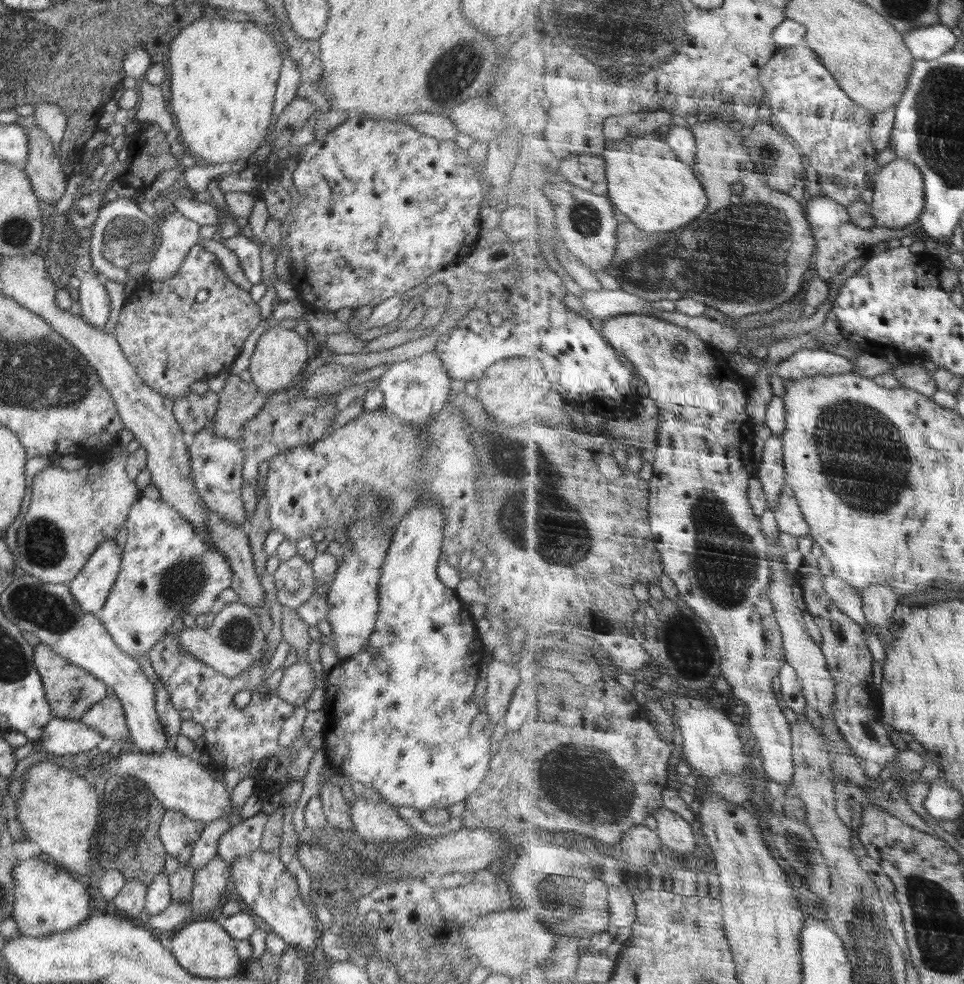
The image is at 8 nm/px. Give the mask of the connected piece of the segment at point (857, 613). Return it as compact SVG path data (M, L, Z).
M826 576L824 578L824 588L828 592L828 596L832 598L848 617L854 622L858 622L862 627L870 626L865 611L865 601L848 582L844 582L841 578Z

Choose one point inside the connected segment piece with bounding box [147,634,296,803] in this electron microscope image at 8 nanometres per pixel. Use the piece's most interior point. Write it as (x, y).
(233, 736)

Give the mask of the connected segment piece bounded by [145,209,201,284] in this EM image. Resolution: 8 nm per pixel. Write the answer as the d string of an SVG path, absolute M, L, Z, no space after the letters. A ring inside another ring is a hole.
M173 209L166 216L165 222L160 223L160 218L157 222L161 227L161 243L145 274L145 277L154 284L172 278L178 272L188 251L200 242L198 230L201 227Z

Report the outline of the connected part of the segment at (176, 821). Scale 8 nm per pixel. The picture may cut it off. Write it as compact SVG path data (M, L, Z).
M165 809L160 823L159 838L165 851L182 865L190 862L193 847L201 836L205 823L192 820L183 812Z

